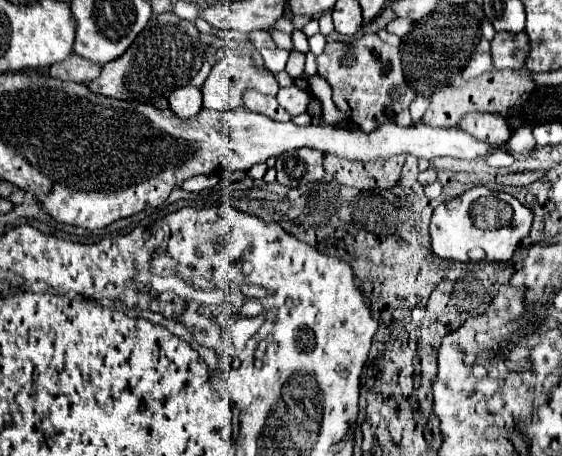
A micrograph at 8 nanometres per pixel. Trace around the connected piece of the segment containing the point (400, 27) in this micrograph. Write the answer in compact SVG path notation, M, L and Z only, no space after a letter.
M397 17L397 19L393 19L389 25L387 25L387 29L389 31L393 31L395 35L399 35L399 37L403 37L409 29L411 29L411 19L409 17Z

